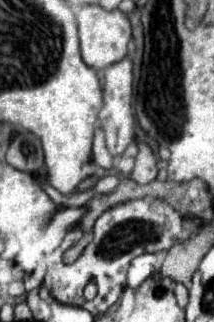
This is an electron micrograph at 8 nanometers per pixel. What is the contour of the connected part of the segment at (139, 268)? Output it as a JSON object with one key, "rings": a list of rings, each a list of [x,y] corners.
{"rings":[[[143,253],[131,261],[129,275],[127,275],[127,285],[131,289],[137,289],[157,267],[157,255],[155,253]]]}

